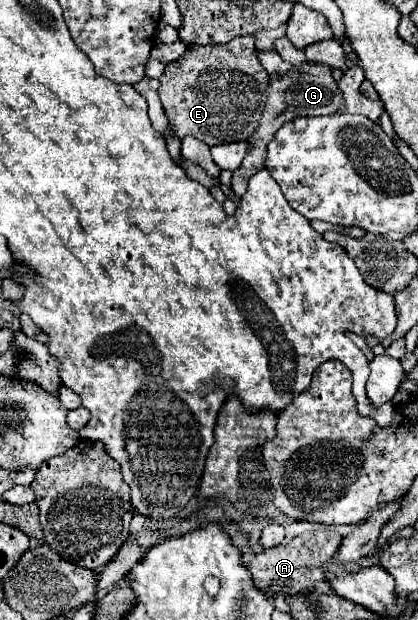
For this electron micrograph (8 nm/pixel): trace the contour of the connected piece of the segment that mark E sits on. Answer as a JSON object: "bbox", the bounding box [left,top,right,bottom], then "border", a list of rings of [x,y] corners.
{"bbox":[159,36,269,146],"border":[[[251,36],[215,46],[187,46],[177,60],[165,66],[159,80],[159,98],[169,118],[165,136],[177,134],[181,140],[195,136],[209,146],[247,140],[257,128],[269,88],[269,74],[257,60]]]}

